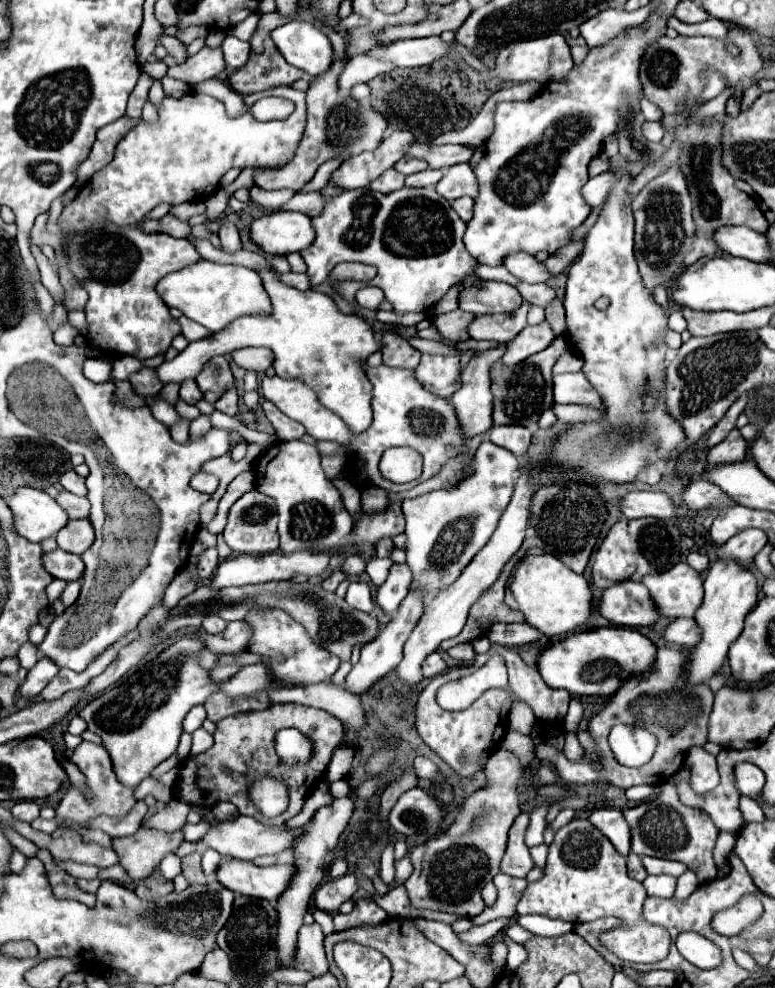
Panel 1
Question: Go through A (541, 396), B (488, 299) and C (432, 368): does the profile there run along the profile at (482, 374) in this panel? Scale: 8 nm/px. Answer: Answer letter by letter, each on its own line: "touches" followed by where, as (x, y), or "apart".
A: touches (491, 391)
B: apart
C: touches (459, 387)

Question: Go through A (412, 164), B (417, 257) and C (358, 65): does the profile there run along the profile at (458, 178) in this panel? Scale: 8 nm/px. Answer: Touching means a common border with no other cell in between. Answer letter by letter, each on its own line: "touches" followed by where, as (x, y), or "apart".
A: apart
B: touches (443, 197)
C: apart

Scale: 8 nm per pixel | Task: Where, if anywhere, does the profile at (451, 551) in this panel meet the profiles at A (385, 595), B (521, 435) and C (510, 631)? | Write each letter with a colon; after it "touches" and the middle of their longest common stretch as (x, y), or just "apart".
A: touches (411, 574)
B: touches (503, 447)
C: apart

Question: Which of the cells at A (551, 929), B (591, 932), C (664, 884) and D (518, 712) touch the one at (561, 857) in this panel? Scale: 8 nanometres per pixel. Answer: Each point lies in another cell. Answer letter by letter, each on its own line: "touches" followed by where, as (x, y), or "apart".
A: touches (547, 917)
B: touches (600, 918)
C: touches (644, 888)
D: apart

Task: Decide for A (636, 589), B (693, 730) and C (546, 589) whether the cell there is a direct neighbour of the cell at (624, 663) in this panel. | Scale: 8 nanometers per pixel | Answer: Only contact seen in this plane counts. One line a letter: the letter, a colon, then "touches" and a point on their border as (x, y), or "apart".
A: touches (624, 626)
B: touches (636, 676)
C: touches (568, 634)

